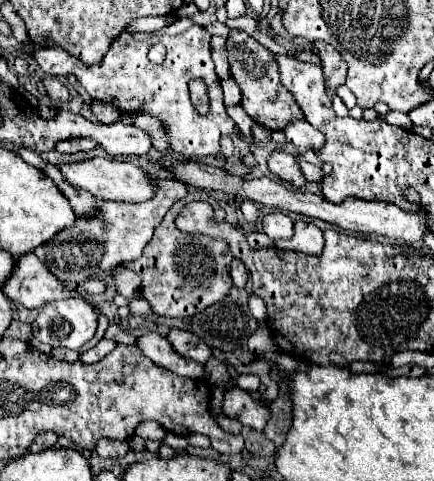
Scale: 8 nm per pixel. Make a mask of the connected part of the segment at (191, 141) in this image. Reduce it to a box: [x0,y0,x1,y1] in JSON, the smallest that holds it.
[33,24,235,158]

